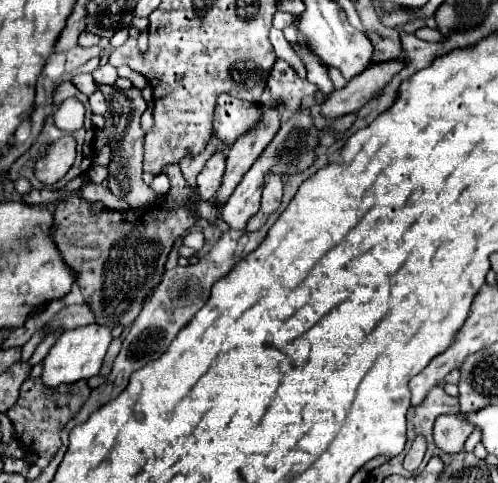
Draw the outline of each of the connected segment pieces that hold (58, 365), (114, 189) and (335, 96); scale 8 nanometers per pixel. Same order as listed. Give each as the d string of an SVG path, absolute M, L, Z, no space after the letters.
M98 324L82 326L76 330L62 332L56 344L50 348L46 358L42 360L42 382L48 388L56 388L60 384L72 384L78 380L88 380L100 372L104 354L112 342L110 328L100 328Z
M116 88L108 96L108 110L104 112L106 124L104 132L108 136L108 146L112 148L112 160L108 164L108 188L116 198L122 198L130 204L130 208L140 208L140 204L148 204L148 200L156 200L158 194L152 192L142 180L142 142L144 132L140 128L140 116L146 110L146 100L140 96L138 88L120 90Z
M400 58L382 62L382 64L372 64L372 68L368 68L368 72L362 72L360 76L356 76L356 80L346 84L346 88L334 90L332 96L322 102L320 114L338 118L338 116L360 110L366 102L370 102L372 98L382 94L384 86L402 68L404 68L404 60L400 60Z

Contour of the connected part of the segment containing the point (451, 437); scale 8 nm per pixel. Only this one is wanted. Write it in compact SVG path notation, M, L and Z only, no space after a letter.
M460 414L440 416L434 422L434 442L440 450L448 454L456 454L464 448L464 442L472 434L472 430L474 430L474 424Z

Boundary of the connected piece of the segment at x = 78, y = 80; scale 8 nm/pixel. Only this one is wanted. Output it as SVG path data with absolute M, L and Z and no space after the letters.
M76 74L72 76L72 84L84 92L84 94L92 94L96 90L96 84L94 84L94 78L90 74Z

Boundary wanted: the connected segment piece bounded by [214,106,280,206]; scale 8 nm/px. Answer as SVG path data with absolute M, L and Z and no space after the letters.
M278 106L264 108L258 124L254 128L250 128L244 136L240 136L232 144L232 148L228 148L224 180L222 180L218 194L214 196L216 204L222 206L230 198L230 194L234 192L234 188L238 186L242 176L256 162L256 156L260 156L260 152L264 152L264 148L268 146L268 142L272 140L272 136L276 134L278 128L280 128Z

